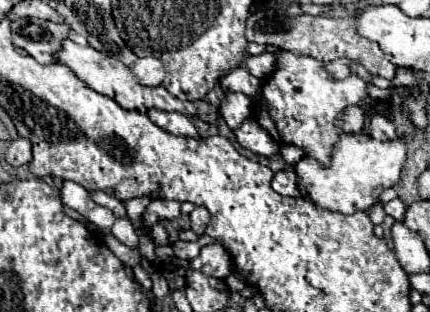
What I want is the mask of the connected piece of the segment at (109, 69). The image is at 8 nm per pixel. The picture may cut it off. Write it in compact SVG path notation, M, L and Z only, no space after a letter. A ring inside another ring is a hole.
M65 39L65 43L61 43L61 51L57 51L57 61L67 65L81 81L85 81L93 91L101 93L101 95L107 95L111 99L115 99L121 107L125 109L135 109L135 111L143 111L145 109L151 109L151 107L157 107L157 109L163 109L163 111L179 111L179 113L187 113L189 117L193 115L199 115L201 119L213 123L215 121L215 115L217 115L217 109L211 107L209 103L205 101L179 101L175 95L171 95L165 87L145 87L141 83L137 83L137 77L131 73L129 67L125 67L121 61L113 59L113 57L107 57L107 55L101 55L97 49L85 45L77 45L69 39Z

